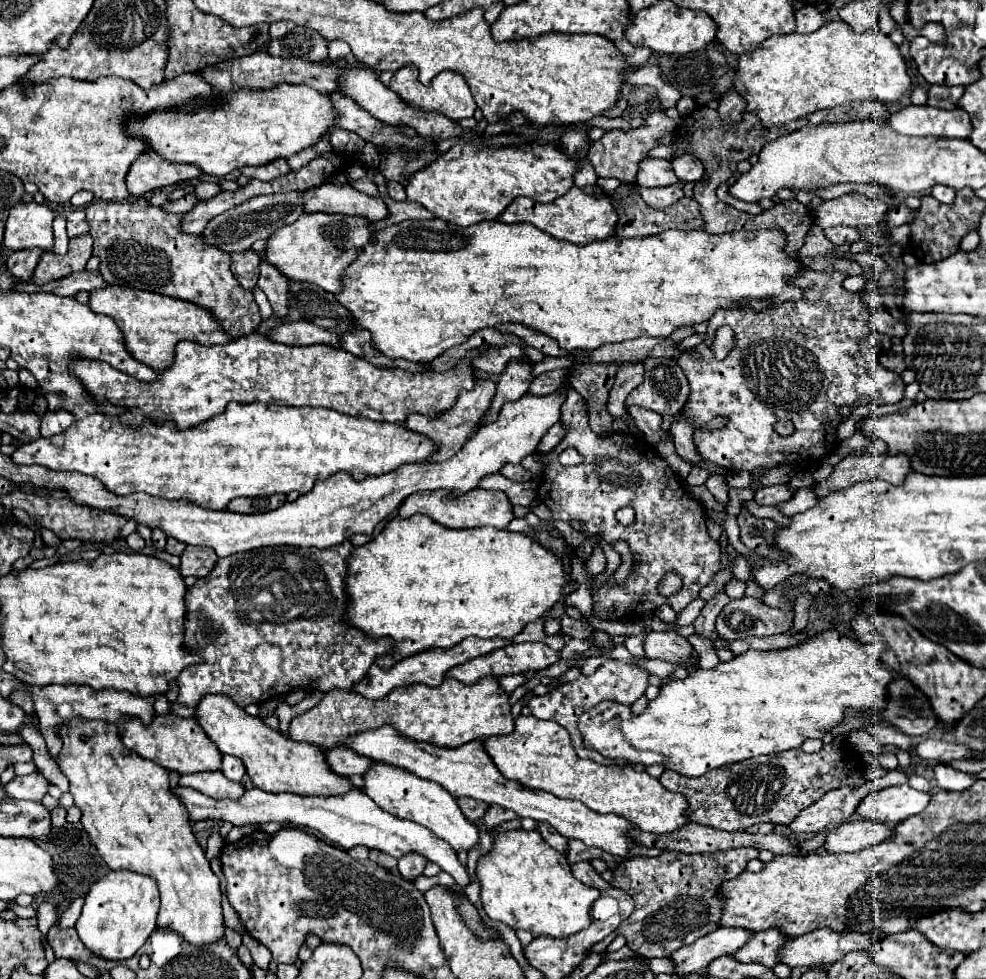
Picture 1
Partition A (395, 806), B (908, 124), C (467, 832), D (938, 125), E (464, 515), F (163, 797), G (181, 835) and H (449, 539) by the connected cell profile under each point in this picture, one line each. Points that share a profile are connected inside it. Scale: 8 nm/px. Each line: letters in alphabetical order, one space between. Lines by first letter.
A C
B D
E
F G
H

